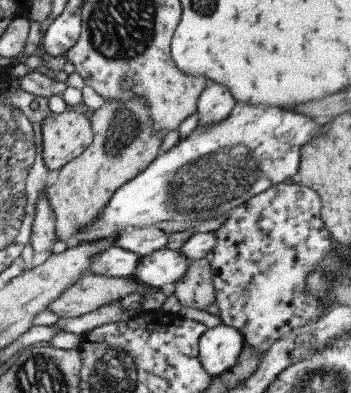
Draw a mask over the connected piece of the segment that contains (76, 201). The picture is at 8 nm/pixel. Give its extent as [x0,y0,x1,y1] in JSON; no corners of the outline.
[47,95,166,247]

